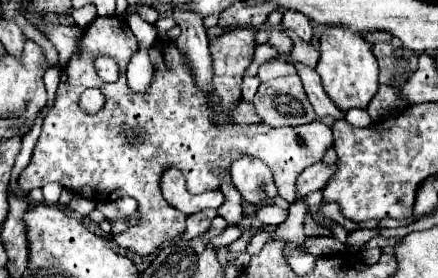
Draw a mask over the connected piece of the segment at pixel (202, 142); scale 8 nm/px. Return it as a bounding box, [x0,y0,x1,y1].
[20,17,332,255]

